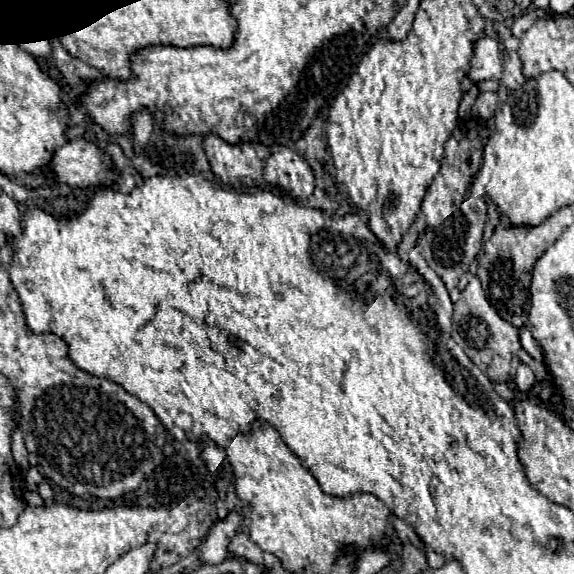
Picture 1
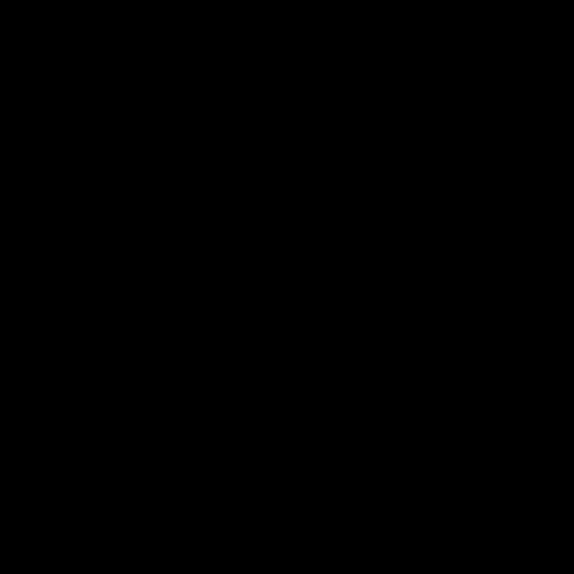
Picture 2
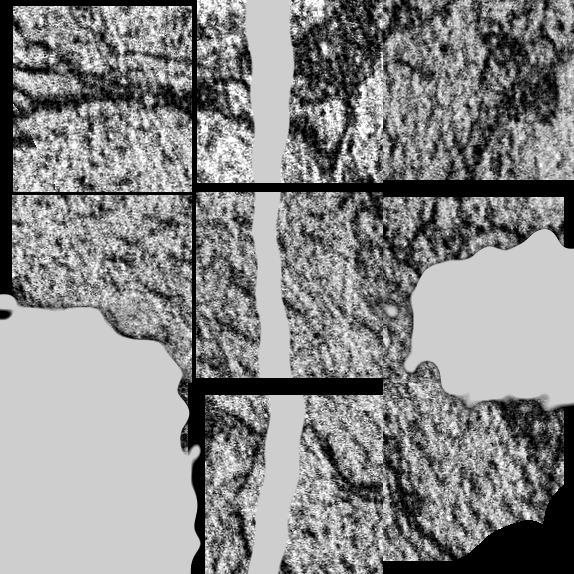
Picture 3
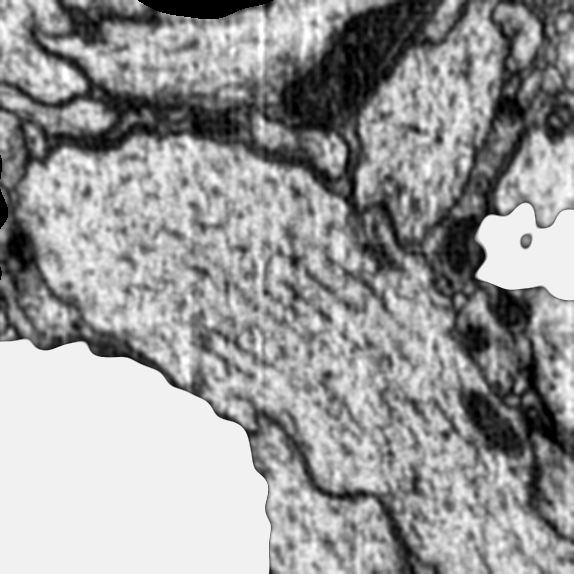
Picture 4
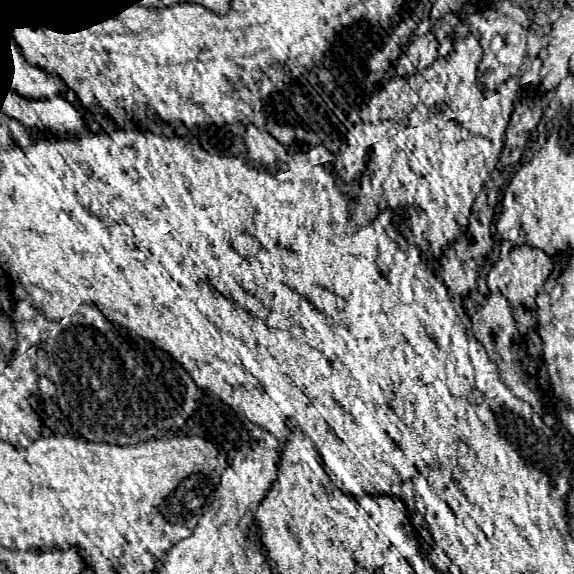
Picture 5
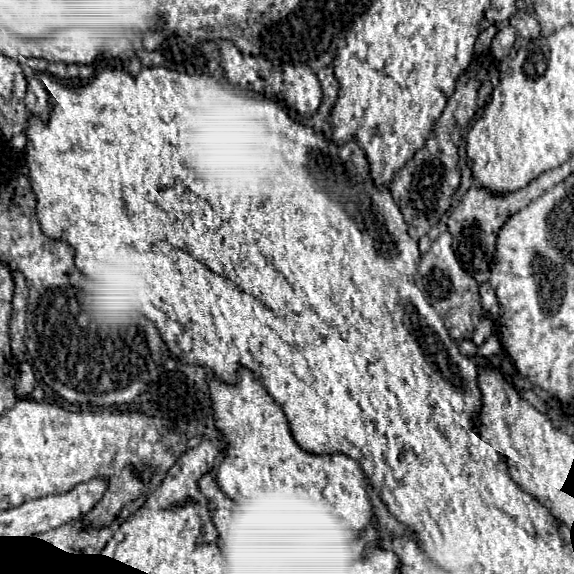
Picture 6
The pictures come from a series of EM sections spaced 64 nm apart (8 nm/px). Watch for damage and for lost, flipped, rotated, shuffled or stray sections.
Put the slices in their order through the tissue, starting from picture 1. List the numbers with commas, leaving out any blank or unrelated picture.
1, 6, 4, 5, 3

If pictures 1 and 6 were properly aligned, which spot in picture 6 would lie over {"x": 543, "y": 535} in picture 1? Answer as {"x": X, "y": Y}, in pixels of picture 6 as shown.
{"x": 505, "y": 515}

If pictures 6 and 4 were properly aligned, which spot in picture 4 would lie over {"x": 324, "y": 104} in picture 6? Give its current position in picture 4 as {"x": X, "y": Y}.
{"x": 353, "y": 163}

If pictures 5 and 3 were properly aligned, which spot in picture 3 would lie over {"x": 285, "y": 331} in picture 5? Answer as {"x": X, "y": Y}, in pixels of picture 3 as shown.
{"x": 245, "y": 303}

